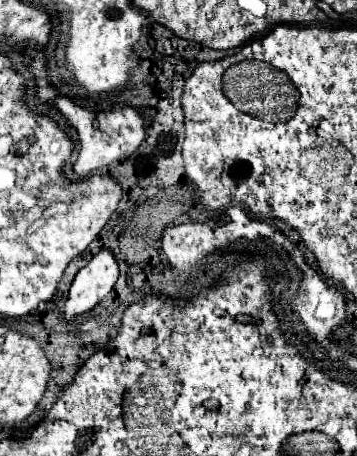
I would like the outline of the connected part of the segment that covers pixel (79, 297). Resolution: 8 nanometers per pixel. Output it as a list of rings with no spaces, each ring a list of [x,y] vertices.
[[[102,250],[92,258],[88,266],[78,270],[66,306],[62,310],[62,320],[70,322],[78,314],[92,310],[114,286],[118,278],[118,264],[110,250]]]

